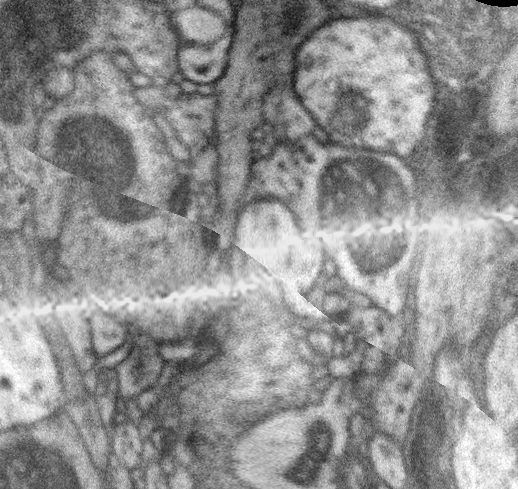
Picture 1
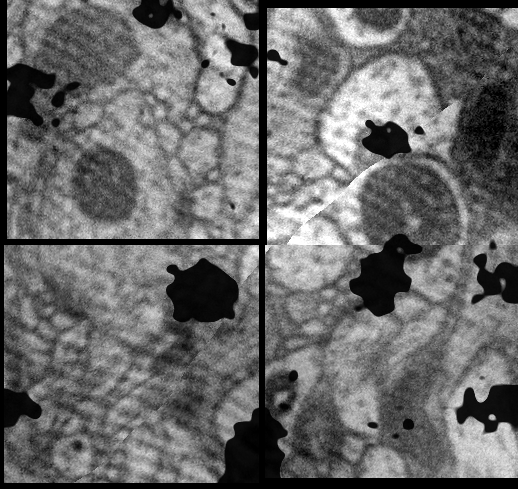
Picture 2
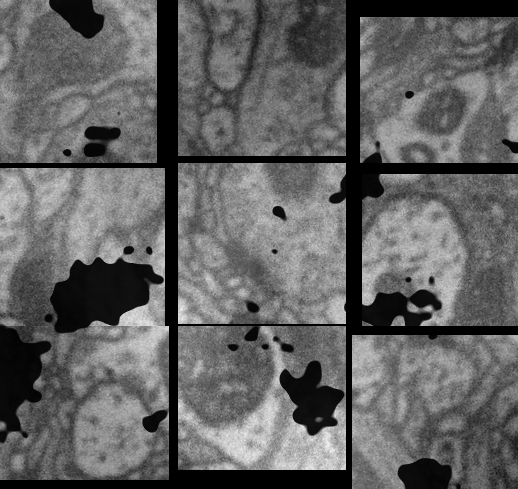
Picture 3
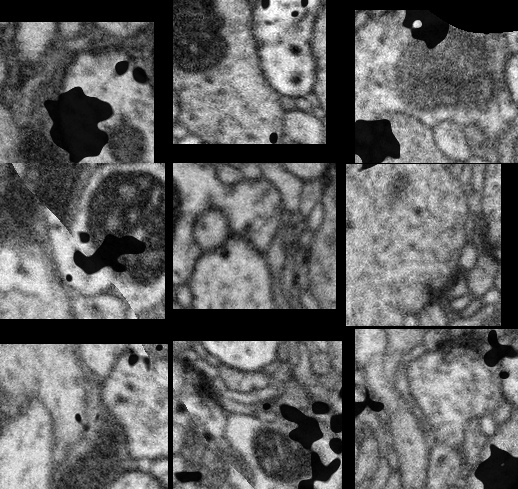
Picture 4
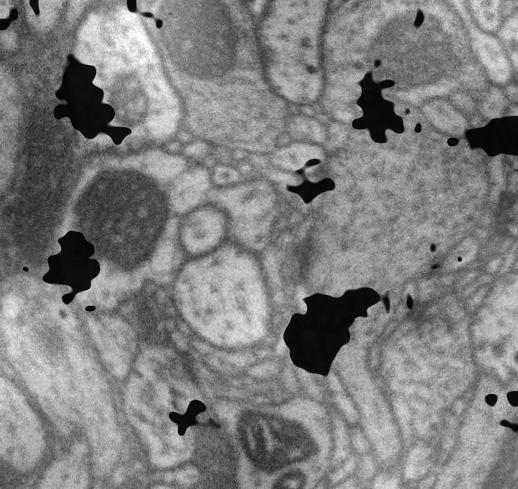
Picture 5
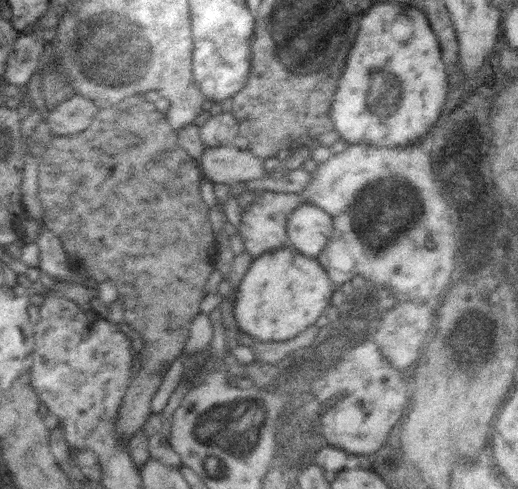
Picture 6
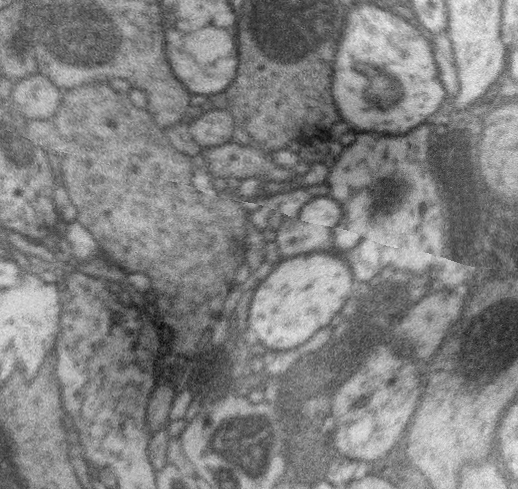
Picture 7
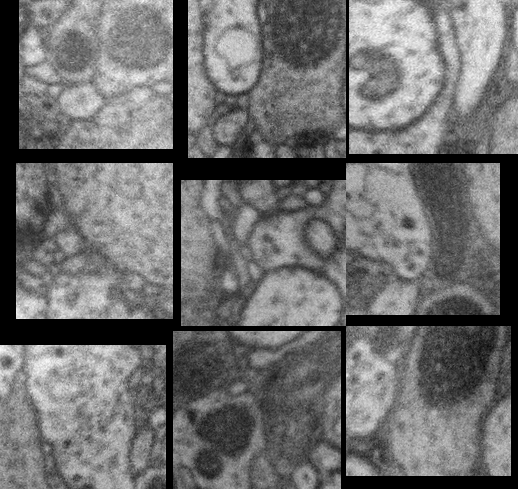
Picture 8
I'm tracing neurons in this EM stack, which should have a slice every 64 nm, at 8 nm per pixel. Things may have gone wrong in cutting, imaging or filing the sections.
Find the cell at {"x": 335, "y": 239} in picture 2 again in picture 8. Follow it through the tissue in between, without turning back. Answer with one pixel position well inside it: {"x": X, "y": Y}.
{"x": 294, "y": 308}

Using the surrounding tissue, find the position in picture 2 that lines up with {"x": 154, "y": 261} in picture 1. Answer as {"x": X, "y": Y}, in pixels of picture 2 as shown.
{"x": 132, "y": 261}

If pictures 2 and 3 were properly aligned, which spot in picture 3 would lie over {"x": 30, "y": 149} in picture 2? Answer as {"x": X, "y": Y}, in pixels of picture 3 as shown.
{"x": 17, "y": 144}

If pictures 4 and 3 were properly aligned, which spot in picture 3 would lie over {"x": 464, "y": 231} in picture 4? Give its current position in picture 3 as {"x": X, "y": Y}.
{"x": 220, "y": 207}

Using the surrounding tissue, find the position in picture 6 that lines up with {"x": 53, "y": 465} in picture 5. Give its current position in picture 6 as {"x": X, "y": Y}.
{"x": 487, "y": 462}

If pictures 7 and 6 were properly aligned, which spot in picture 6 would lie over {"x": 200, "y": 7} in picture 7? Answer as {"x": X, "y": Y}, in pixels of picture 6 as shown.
{"x": 220, "y": 12}

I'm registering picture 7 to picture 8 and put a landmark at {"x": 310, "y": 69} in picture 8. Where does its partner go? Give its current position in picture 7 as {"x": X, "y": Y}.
{"x": 294, "y": 57}

